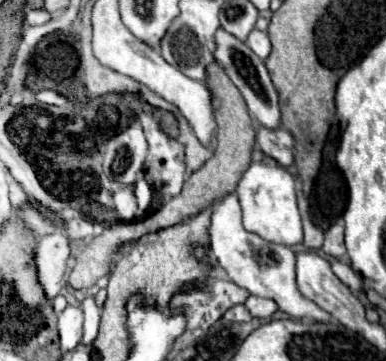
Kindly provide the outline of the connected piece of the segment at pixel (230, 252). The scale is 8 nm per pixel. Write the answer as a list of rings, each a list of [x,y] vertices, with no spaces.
[[[227,194],[223,200],[213,204],[213,216],[211,216],[211,252],[215,252],[215,258],[219,266],[227,272],[229,280],[235,284],[247,288],[251,294],[275,300],[279,310],[285,312],[291,318],[303,320],[311,318],[315,322],[329,322],[331,316],[323,312],[315,302],[307,300],[297,284],[295,284],[295,254],[291,248],[281,244],[267,244],[261,236],[251,234],[241,224],[241,206],[235,194]]]

